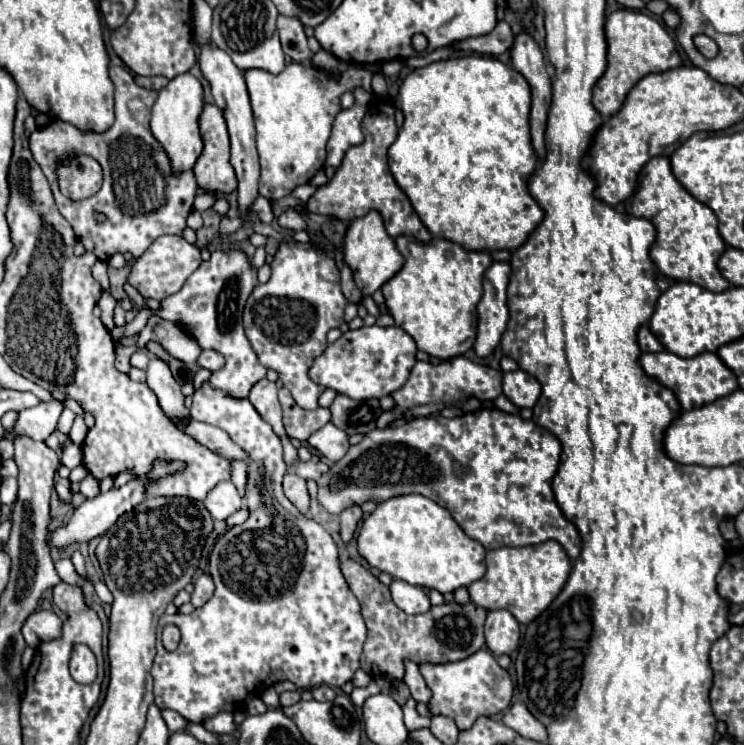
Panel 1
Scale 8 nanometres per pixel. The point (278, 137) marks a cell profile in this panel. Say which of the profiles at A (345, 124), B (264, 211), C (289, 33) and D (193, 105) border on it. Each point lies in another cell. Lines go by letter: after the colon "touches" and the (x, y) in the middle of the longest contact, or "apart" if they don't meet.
A: touches (329, 136)
B: touches (265, 197)
C: touches (300, 62)
D: apart

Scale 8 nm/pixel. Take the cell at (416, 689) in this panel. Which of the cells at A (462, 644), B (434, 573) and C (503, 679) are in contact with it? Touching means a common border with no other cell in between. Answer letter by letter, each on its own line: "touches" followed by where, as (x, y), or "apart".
A: touches (403, 665)
B: apart
C: touches (425, 682)

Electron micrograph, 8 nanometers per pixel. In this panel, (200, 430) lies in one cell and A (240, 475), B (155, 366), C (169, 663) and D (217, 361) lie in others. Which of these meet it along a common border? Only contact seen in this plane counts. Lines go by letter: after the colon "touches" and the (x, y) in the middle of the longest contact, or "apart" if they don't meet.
A: touches (239, 460)
B: touches (182, 423)
C: touches (225, 432)
D: apart

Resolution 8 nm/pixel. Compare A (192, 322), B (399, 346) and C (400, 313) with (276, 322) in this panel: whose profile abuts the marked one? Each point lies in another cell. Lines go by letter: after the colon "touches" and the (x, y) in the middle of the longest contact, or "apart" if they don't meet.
A: touches (245, 333)
B: touches (311, 367)
C: apart

